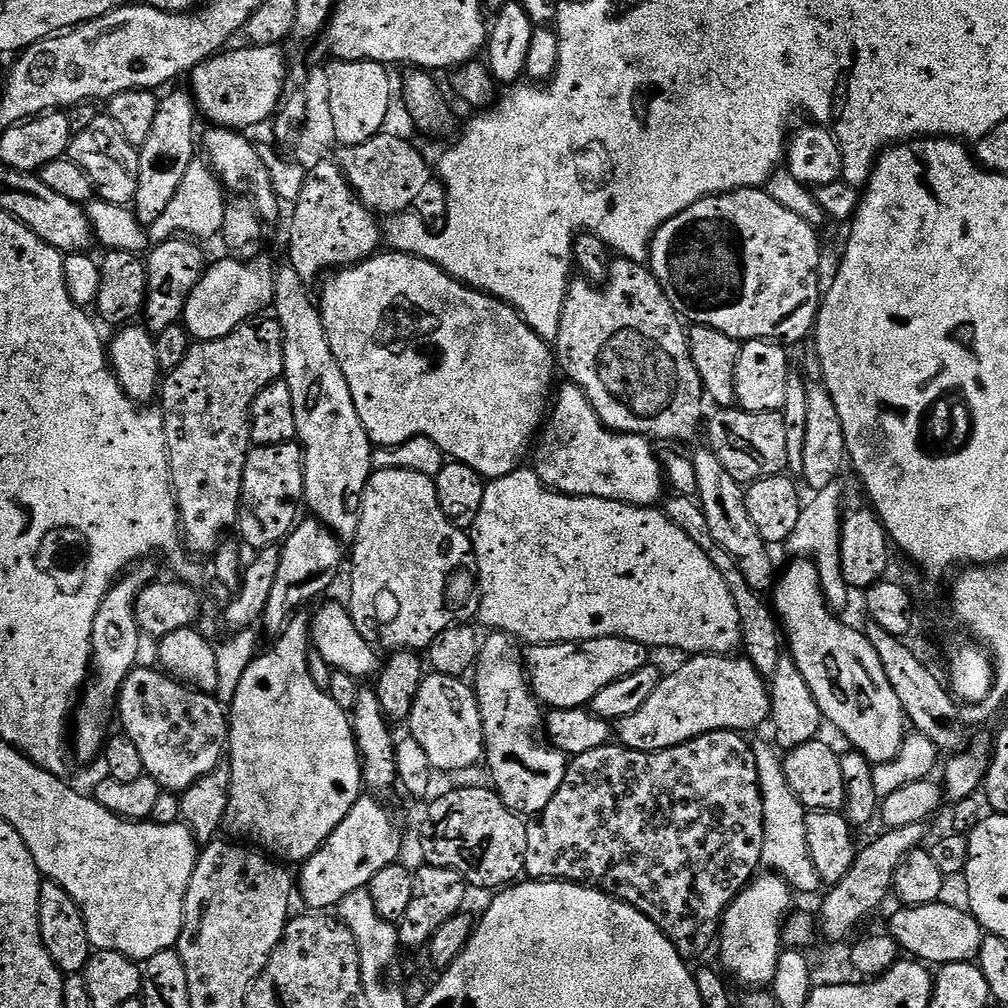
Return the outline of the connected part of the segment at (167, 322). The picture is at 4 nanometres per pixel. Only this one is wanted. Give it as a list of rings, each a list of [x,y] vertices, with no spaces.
[[[168,238],[152,248],[153,252],[146,259],[148,297],[142,313],[143,323],[149,332],[159,334],[174,327],[176,323],[181,323],[191,292],[198,286],[206,269],[204,252],[199,246],[201,245],[192,238]]]

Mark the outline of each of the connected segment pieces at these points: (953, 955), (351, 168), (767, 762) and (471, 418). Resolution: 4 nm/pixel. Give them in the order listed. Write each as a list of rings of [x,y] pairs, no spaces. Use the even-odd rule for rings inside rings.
[[[940,901],[898,908],[890,920],[888,932],[905,953],[930,966],[977,959],[984,937],[983,928],[972,913]]]
[[[381,134],[366,144],[341,147],[338,163],[341,172],[351,184],[353,192],[373,213],[387,218],[400,213],[411,204],[416,204],[428,192],[434,180],[434,168],[412,144],[407,144],[400,136]]]
[[[775,747],[759,749],[758,778],[762,794],[762,814],[764,815],[764,858],[771,871],[788,883],[788,887],[800,892],[816,892],[822,888],[818,870],[811,858],[807,844],[807,815],[800,799],[794,794],[784,773],[784,765]]]
[[[395,250],[388,251],[389,253],[377,254],[371,260],[364,261],[363,264],[354,264],[343,270],[337,271],[336,276],[324,288],[324,293],[321,294],[320,300],[318,296],[318,307],[320,309],[320,317],[324,320],[324,329],[328,335],[328,341],[332,347],[334,358],[338,358],[338,362],[342,366],[342,374],[346,374],[346,382],[350,386],[350,394],[354,398],[354,406],[358,410],[358,418],[362,418],[362,426],[368,431],[368,436],[371,438],[373,445],[377,449],[381,448],[397,448],[399,444],[410,442],[419,436],[430,438],[440,447],[440,451],[444,453],[445,457],[451,458],[453,461],[470,466],[478,475],[487,478],[488,480],[497,480],[506,474],[515,472],[517,468],[521,467],[524,456],[524,451],[528,448],[528,443],[532,440],[532,435],[540,428],[540,423],[544,420],[544,411],[549,411],[550,401],[554,396],[554,384],[552,388],[552,371],[555,373],[558,368],[557,361],[554,359],[553,349],[550,347],[549,341],[544,340],[538,333],[529,326],[525,320],[520,316],[520,313],[515,308],[511,308],[509,304],[505,304],[502,300],[497,300],[496,297],[488,295],[486,292],[480,291],[478,288],[470,288],[467,284],[463,284],[460,280],[455,280],[453,276],[441,270],[436,264],[431,264],[429,260],[424,260],[421,256],[409,254],[407,252],[398,252]]]

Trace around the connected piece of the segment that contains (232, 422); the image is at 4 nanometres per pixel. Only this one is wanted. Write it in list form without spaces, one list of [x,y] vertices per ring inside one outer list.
[[[256,318],[251,322],[243,323],[239,328],[234,329],[228,337],[218,338],[217,341],[193,343],[193,348],[181,358],[180,365],[169,376],[167,373],[162,380],[162,400],[164,396],[162,411],[164,413],[164,429],[168,438],[168,461],[172,466],[172,488],[176,491],[176,506],[180,510],[182,540],[186,548],[188,544],[188,548],[192,552],[215,553],[225,539],[224,531],[231,524],[233,527],[237,523],[240,515],[240,495],[242,494],[242,482],[244,481],[244,467],[246,466],[246,458],[250,451],[250,441],[252,439],[252,422],[250,419],[252,406],[260,397],[261,392],[273,387],[284,375],[284,331],[279,320],[275,318],[262,319],[264,318]]]

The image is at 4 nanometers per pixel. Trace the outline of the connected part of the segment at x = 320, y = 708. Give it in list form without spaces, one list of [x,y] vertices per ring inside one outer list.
[[[293,619],[286,629],[279,634],[278,639],[275,641],[277,644],[269,652],[261,651],[242,675],[236,697],[230,705],[230,735],[226,747],[230,756],[232,752],[229,808],[224,818],[226,832],[228,830],[229,834],[232,835],[228,835],[229,837],[240,842],[247,842],[249,845],[271,854],[280,862],[289,862],[288,860],[305,862],[309,860],[327,842],[336,827],[350,814],[356,800],[362,795],[362,757],[360,751],[356,748],[356,736],[352,732],[352,721],[349,713],[338,706],[327,691],[319,689],[317,683],[311,677],[311,668],[308,665],[308,652],[310,649],[309,621],[307,619],[298,619]]]

